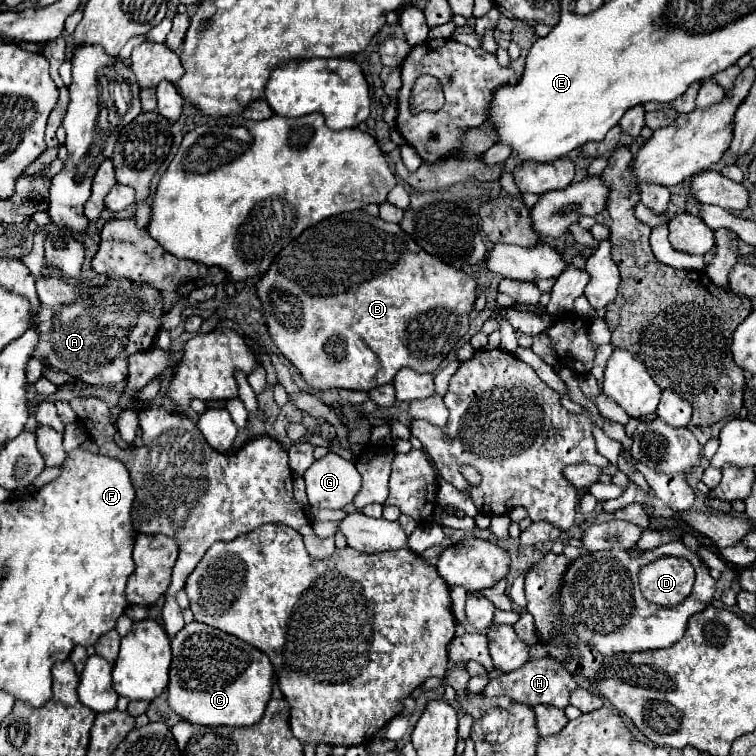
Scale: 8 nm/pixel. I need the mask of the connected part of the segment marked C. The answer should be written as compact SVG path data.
M200 622L186 624L172 638L168 706L198 726L254 726L272 696L274 670L264 652Z

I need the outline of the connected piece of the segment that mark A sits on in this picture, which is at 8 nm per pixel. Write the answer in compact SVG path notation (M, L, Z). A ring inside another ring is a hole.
M44 276L36 282L36 288L38 288L40 302L42 302L40 316L36 316L36 324L40 324L40 348L36 350L36 358L40 358L46 366L54 366L62 372L68 372L70 376L78 378L80 382L86 382L86 384L92 384L92 386L100 386L100 384L102 386L116 386L116 384L124 382L126 376L128 376L126 358L130 354L136 354L136 352L152 346L154 340L156 340L156 332L160 328L160 316L162 316L162 298L160 298L160 292L146 282L132 282L128 278L114 278L114 276L96 276L96 278L90 278L90 280L82 280L82 286L80 286L76 282L66 282L66 280L56 278L56 276Z

